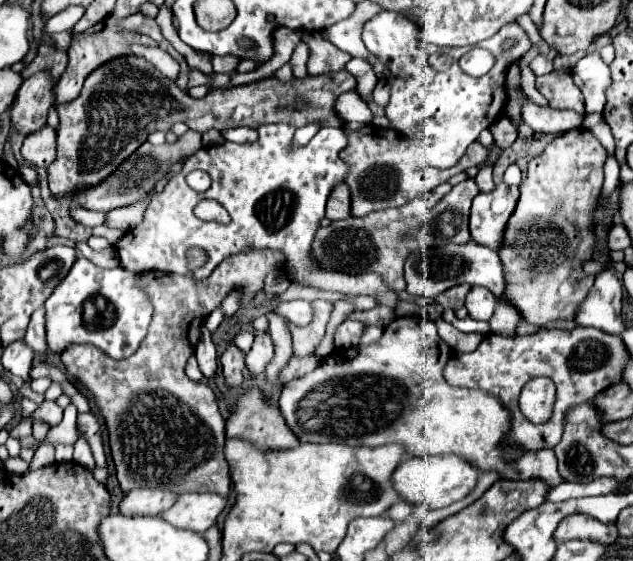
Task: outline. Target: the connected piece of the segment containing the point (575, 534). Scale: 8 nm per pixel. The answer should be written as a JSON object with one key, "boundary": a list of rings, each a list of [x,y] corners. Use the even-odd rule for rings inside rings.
{"boundary":[[[575,513],[575,515],[565,517],[553,535],[553,541],[557,545],[571,539],[589,539],[601,545],[611,545],[617,539],[617,529],[615,525],[605,525],[589,515]]]}

